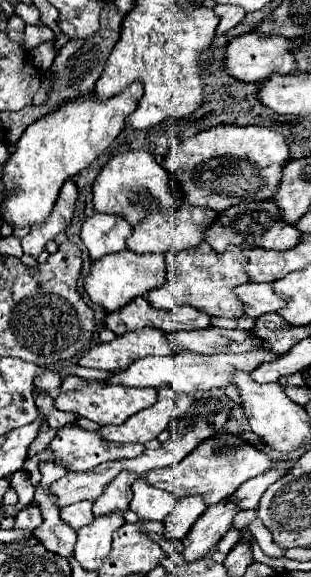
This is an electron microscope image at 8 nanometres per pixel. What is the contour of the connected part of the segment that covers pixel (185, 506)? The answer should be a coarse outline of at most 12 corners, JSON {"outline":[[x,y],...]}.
{"outline":[[181,498],[165,518],[165,536],[183,540],[205,512],[203,498]]}

